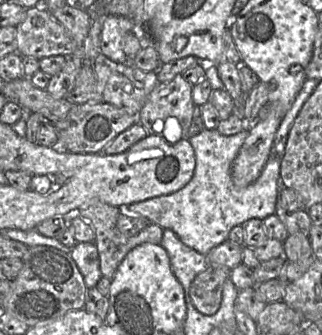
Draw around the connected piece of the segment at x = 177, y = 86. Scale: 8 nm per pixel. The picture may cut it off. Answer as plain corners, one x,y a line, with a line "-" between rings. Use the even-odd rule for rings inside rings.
182,74
169,82
160,82
140,110
138,123
149,135
164,137
167,119
176,118
181,126
182,138
186,139
195,107
192,91
192,84

